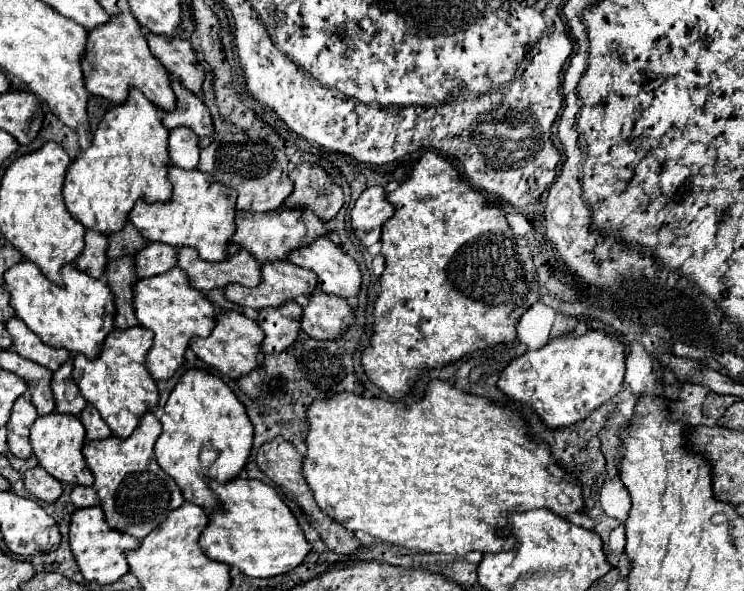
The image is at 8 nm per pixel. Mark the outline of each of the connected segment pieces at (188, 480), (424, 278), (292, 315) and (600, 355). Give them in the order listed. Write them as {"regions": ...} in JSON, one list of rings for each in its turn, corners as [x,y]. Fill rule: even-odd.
{"regions":[[[[189,369],[173,387],[163,411],[163,433],[155,443],[155,457],[161,469],[177,481],[185,501],[189,499],[203,509],[217,507],[217,497],[209,489],[207,479],[225,483],[237,477],[253,445],[253,425],[243,403],[221,377],[205,369]]],[[[425,151],[423,157],[417,163],[413,163],[409,177],[395,191],[391,191],[387,195],[387,201],[395,207],[395,213],[391,219],[387,219],[383,223],[383,229],[381,229],[381,255],[385,257],[385,271],[381,275],[381,293],[373,305],[373,333],[371,333],[367,349],[361,355],[361,365],[373,385],[383,389],[391,397],[403,397],[411,391],[413,381],[423,367],[441,367],[441,365],[457,361],[473,351],[487,349],[487,347],[493,347],[499,343],[511,343],[517,335],[515,323],[535,301],[539,301],[539,285],[535,279],[537,269],[535,269],[533,259],[529,255],[527,241],[511,233],[511,229],[505,221],[505,211],[489,205],[485,201],[485,197],[481,195],[481,191],[467,185],[467,181],[461,179],[459,171],[453,167],[453,163],[447,157],[443,157],[435,151]]],[[[285,301],[279,307],[265,307],[257,311],[257,325],[265,331],[261,343],[263,353],[279,353],[287,349],[299,335],[301,307],[295,301]]],[[[587,331],[581,337],[555,337],[545,347],[525,351],[513,359],[497,381],[497,387],[511,401],[531,409],[547,429],[575,425],[597,407],[615,397],[623,385],[625,347],[601,331]]]]}

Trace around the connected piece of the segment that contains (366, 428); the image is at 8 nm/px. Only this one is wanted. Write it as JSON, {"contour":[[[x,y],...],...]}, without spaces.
{"contour":[[[433,379],[427,383],[427,389],[423,397],[415,403],[391,403],[379,397],[359,397],[355,393],[337,393],[331,399],[317,399],[313,401],[307,411],[307,421],[309,421],[309,431],[307,431],[307,453],[303,457],[303,477],[307,485],[311,487],[315,501],[319,509],[331,517],[333,521],[341,523],[347,531],[363,531],[369,533],[371,537],[377,537],[381,541],[411,549],[411,551],[429,551],[429,553],[451,553],[451,555],[465,555],[467,551],[481,551],[481,553],[497,553],[497,551],[509,551],[515,545],[515,539],[509,533],[509,523],[507,523],[507,513],[509,511],[529,511],[537,507],[545,507],[555,511],[561,517],[567,517],[573,511],[583,511],[583,497],[581,497],[581,485],[577,479],[573,479],[569,473],[565,473],[551,457],[549,447],[545,447],[543,441],[533,441],[527,437],[527,425],[519,417],[519,413],[513,413],[509,409],[503,409],[501,405],[479,397],[471,395],[465,391],[455,389],[453,385]]]}

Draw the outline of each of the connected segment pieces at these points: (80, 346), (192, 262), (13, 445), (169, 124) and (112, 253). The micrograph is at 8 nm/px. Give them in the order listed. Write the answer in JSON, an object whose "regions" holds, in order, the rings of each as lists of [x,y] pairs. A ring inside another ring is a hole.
{"regions":[[[[21,259],[17,265],[5,271],[5,289],[9,291],[9,303],[15,315],[51,347],[65,347],[71,353],[83,353],[93,359],[101,351],[103,339],[115,327],[113,325],[113,295],[101,279],[93,279],[67,263],[61,267],[63,285],[49,281],[35,263]]],[[[229,243],[227,257],[215,263],[199,259],[195,249],[179,247],[177,265],[187,273],[189,285],[201,293],[207,293],[209,289],[215,287],[225,287],[229,283],[253,287],[259,281],[259,269],[261,269],[255,257],[235,243]]],[[[21,395],[11,411],[11,417],[7,421],[7,445],[9,451],[19,457],[27,459],[31,455],[31,443],[29,443],[29,427],[37,419],[37,409],[29,401],[27,395]]],[[[171,79],[171,89],[177,97],[177,105],[173,111],[161,111],[161,123],[167,129],[185,125],[199,137],[213,139],[213,121],[205,103],[195,93],[187,91],[177,79]]],[[[127,221],[123,225],[121,231],[109,233],[109,247],[107,247],[107,255],[109,257],[123,257],[123,255],[137,255],[141,251],[141,247],[145,247],[145,239],[141,237],[141,233]]]]}

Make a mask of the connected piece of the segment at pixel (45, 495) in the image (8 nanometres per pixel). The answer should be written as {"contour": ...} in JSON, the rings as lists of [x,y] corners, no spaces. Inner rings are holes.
{"contour":[[[35,467],[35,469],[29,469],[25,475],[23,475],[23,481],[25,481],[25,489],[35,495],[37,499],[41,501],[47,501],[47,503],[53,503],[59,499],[63,487],[57,479],[49,477],[49,473],[45,473],[45,469],[41,467]]]}

